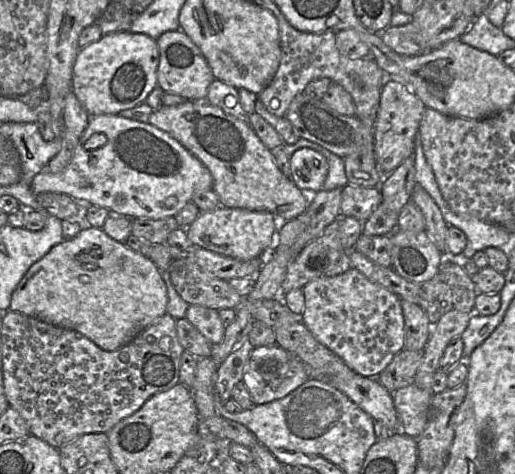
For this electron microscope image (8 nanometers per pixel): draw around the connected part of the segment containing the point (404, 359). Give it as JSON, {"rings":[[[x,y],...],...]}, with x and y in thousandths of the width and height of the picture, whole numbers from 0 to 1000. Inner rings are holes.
{"rings":[[[792,738],[773,743],[755,770],[734,791],[736,806],[757,827],[802,808],[804,793],[819,764],[823,738]]]}

